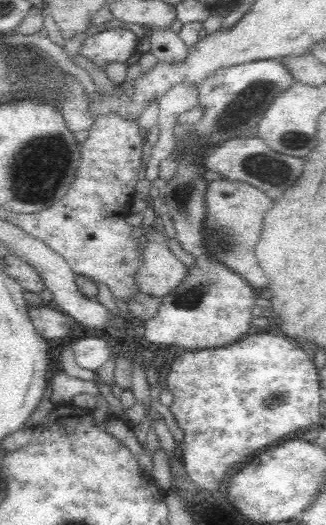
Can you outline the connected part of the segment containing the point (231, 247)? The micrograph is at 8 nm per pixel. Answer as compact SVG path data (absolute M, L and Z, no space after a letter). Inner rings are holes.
M217 179L207 185L203 207L205 207L205 217L201 227L201 239L207 255L223 263L233 273L239 273L251 287L265 289L267 277L263 275L263 269L255 259L255 245L263 235L261 231L263 217L273 207L273 201L267 199L267 195L253 189L251 185Z

